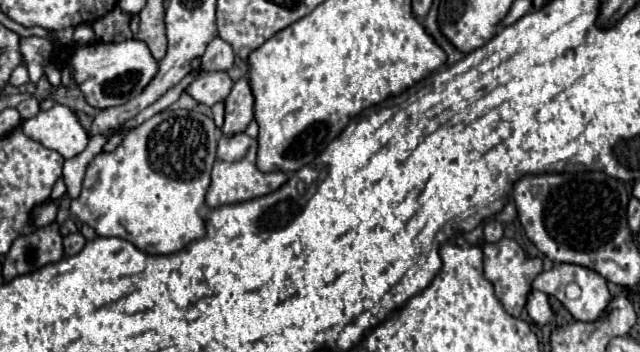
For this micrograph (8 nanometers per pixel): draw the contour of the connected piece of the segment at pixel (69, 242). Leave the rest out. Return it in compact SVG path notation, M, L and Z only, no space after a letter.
M72 233L72 235L64 237L64 255L72 257L72 255L80 253L80 249L84 247L84 243L86 243L86 239L82 237L82 233Z

